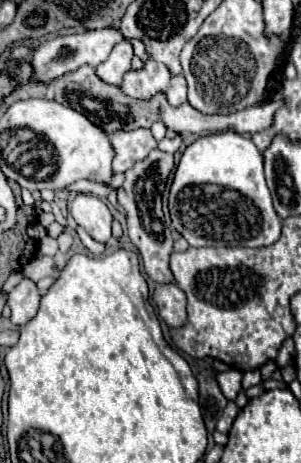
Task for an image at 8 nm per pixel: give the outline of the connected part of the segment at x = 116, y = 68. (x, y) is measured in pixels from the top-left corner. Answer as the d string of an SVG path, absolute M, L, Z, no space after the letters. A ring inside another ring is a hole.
M123 40L123 42L115 44L111 56L95 68L97 76L107 84L119 86L123 82L123 76L131 70L131 58L133 58L133 44L131 42Z

